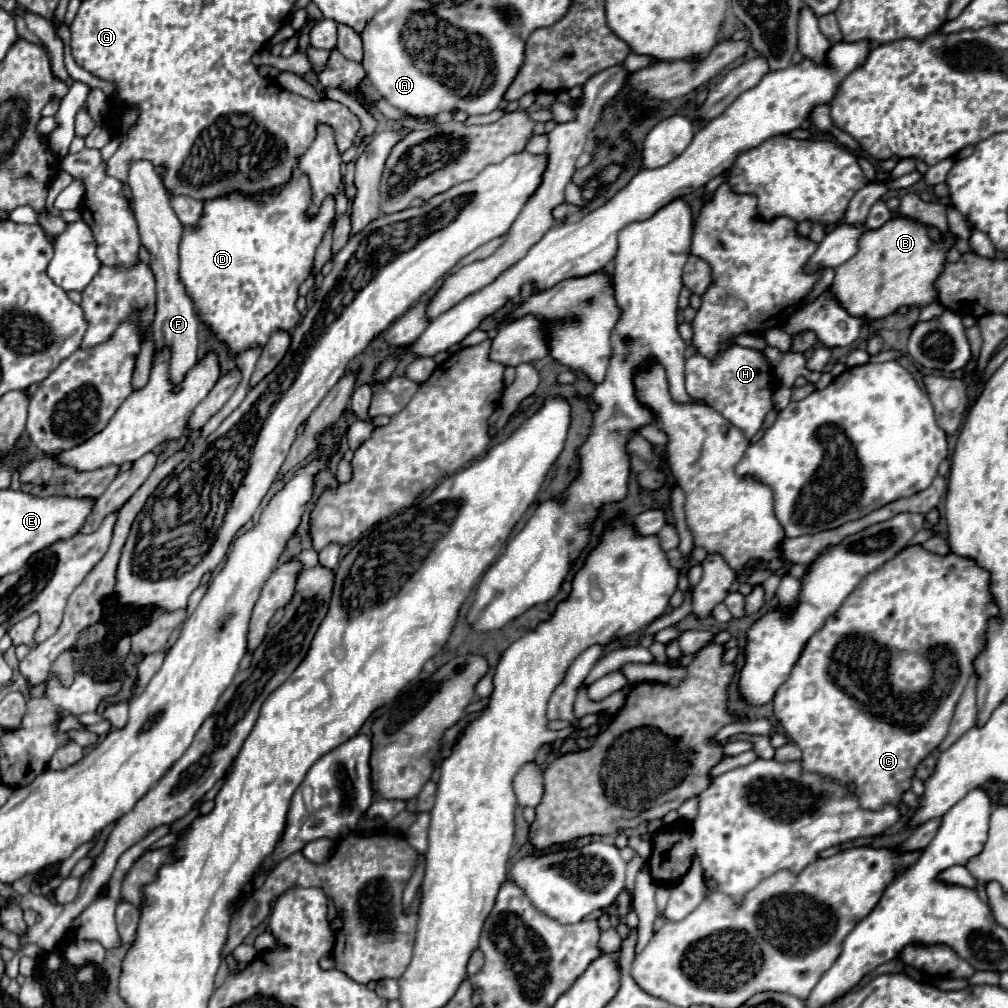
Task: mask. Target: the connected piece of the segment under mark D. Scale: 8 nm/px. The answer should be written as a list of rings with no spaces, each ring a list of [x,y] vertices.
[[[295,172],[291,182],[275,198],[265,198],[265,206],[259,206],[255,200],[231,194],[225,198],[209,200],[203,208],[203,218],[197,224],[197,230],[185,228],[183,240],[179,246],[179,276],[191,294],[195,308],[219,340],[227,342],[233,352],[243,352],[251,346],[267,344],[271,332],[291,330],[301,314],[295,308],[297,288],[309,276],[315,248],[319,246],[327,226],[335,216],[335,200],[327,198],[321,206],[321,212],[315,218],[307,218],[305,210],[311,202],[311,188],[305,176]]]

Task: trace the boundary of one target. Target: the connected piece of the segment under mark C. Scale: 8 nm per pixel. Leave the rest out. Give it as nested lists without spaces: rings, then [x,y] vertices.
[[[913,544],[895,554],[881,568],[867,574],[861,584],[847,596],[841,608],[825,622],[825,626],[811,636],[803,654],[795,662],[791,676],[779,686],[773,698],[775,718],[781,722],[787,738],[793,740],[803,752],[803,770],[831,778],[837,784],[855,786],[853,794],[865,810],[877,810],[885,804],[899,806],[903,794],[911,790],[911,780],[915,776],[917,764],[925,756],[935,752],[941,740],[947,736],[955,706],[961,698],[961,692],[965,690],[969,676],[973,674],[973,660],[977,658],[977,652],[981,652],[981,644],[985,644],[985,624],[989,624],[989,616],[993,616],[993,612],[997,612],[997,608],[993,608],[993,600],[989,600],[989,572],[985,572],[985,568],[977,568],[973,560],[965,560],[963,556],[957,556],[953,552],[939,556],[925,550],[921,544]]]

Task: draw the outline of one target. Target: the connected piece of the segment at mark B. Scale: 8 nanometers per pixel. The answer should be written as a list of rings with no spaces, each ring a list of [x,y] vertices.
[[[895,216],[889,222],[885,222],[881,228],[863,232],[863,236],[859,240],[857,254],[835,270],[833,292],[837,294],[839,302],[845,306],[845,310],[849,314],[853,314],[853,316],[869,316],[869,318],[875,318],[875,320],[893,314],[903,304],[925,308],[925,306],[939,300],[935,280],[945,270],[947,250],[953,244],[955,244],[955,236],[951,232],[949,234],[943,232],[939,240],[933,240],[929,236],[929,226],[927,224],[911,220],[907,216]]]

